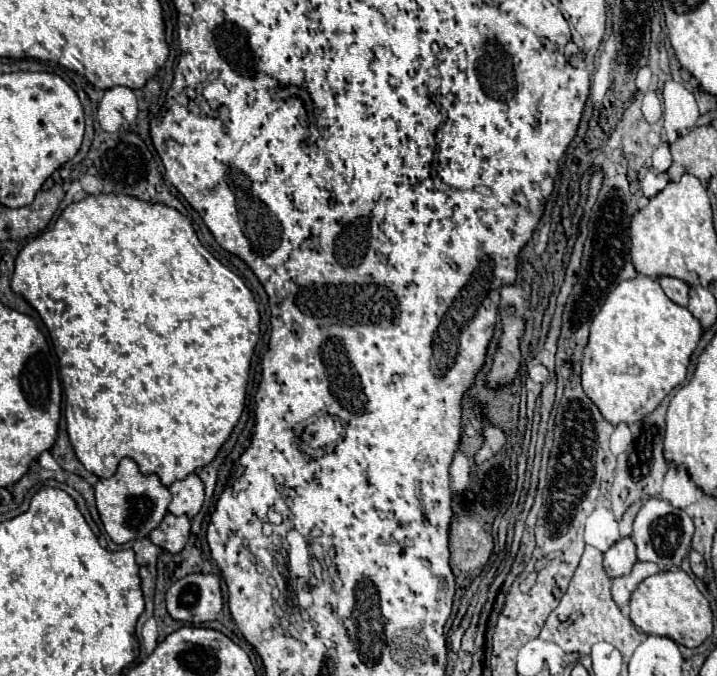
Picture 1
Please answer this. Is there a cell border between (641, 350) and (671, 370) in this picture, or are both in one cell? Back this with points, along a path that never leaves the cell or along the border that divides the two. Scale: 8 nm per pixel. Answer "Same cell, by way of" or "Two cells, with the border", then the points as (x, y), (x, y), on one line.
Same cell, by way of (643, 362), (658, 373)

